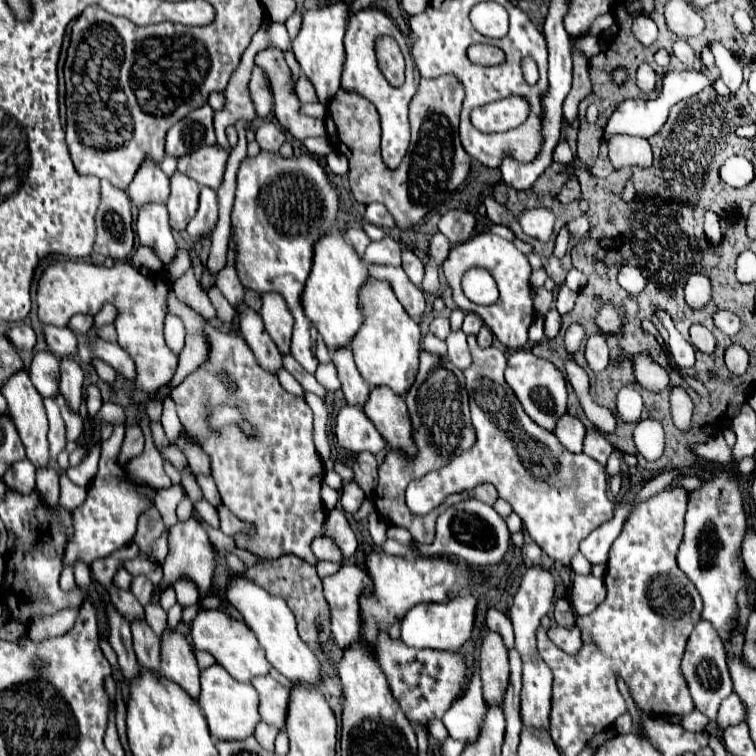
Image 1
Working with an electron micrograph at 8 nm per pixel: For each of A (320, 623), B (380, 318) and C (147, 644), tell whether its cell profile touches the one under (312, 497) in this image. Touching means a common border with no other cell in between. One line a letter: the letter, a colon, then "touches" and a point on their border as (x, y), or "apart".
A: touches (294, 556)
B: apart
C: apart

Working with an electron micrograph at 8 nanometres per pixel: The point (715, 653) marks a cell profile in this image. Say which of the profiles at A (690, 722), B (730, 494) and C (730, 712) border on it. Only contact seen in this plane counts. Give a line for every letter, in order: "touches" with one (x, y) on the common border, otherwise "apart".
A: touches (702, 713)
B: touches (714, 628)
C: touches (721, 704)

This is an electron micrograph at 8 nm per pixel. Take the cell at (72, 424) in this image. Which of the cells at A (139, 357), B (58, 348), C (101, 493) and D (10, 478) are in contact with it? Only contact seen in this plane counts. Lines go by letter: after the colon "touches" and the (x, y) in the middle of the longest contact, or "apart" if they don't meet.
A: apart
B: apart
C: apart
D: apart

